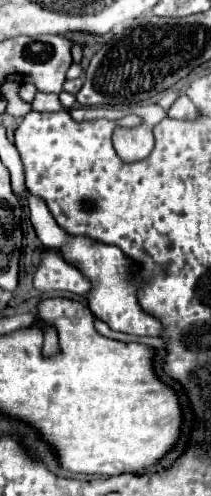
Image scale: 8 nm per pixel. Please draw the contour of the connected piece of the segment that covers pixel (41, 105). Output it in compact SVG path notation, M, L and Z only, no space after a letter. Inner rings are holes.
M37 92L37 96L31 102L31 106L33 106L33 110L51 110L51 112L69 111L69 109L63 108L63 104L59 102L57 94L41 94L41 92Z

